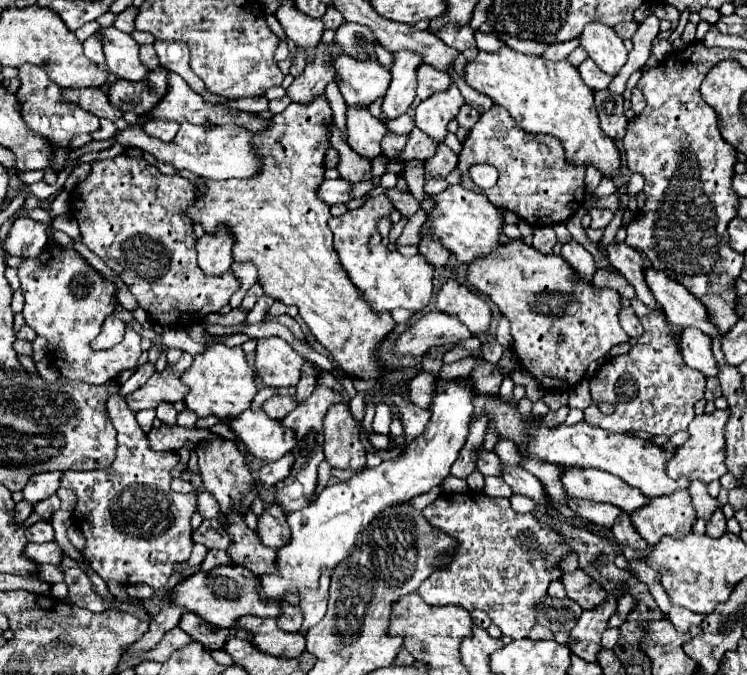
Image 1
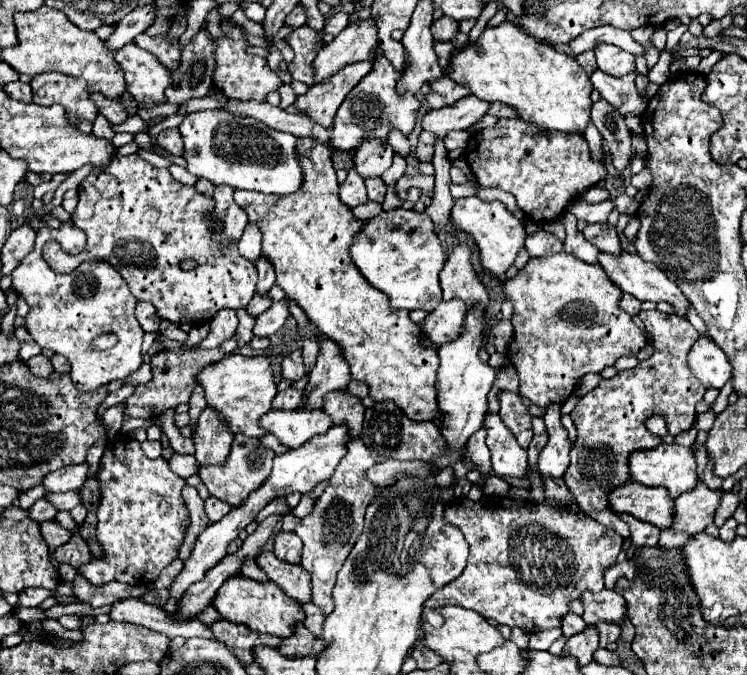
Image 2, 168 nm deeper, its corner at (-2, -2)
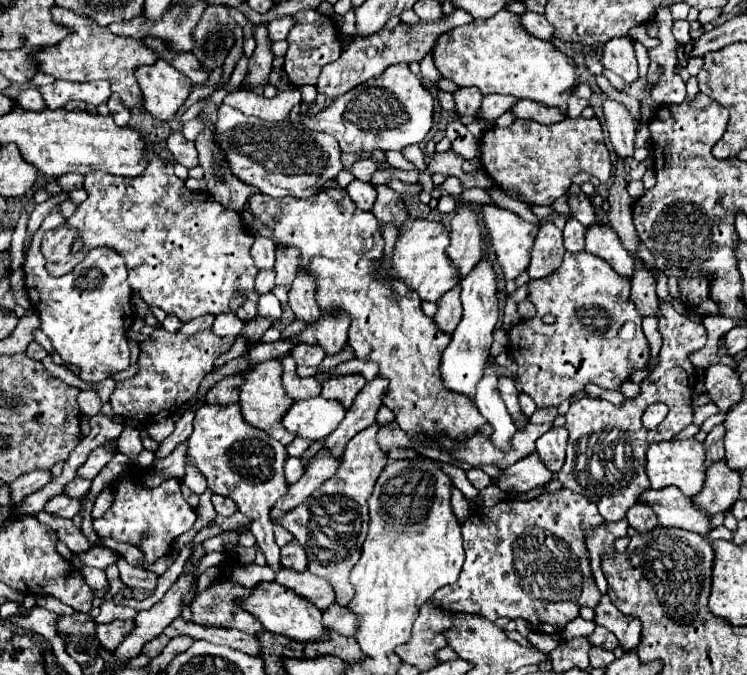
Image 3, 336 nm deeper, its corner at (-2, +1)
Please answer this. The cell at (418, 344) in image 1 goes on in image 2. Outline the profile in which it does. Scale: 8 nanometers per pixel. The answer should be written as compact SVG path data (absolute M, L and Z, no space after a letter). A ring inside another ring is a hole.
M460 300L440 302L438 308L432 310L422 324L426 338L434 346L442 346L442 344L456 340L464 330L466 312L468 312L468 308Z

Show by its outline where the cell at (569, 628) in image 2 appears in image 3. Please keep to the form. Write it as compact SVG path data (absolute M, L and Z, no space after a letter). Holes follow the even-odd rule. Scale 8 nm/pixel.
M576 617L574 621L570 621L570 625L566 625L566 629L562 631L562 639L572 639L572 637L588 637L594 631L596 623L594 621L584 621L582 617Z

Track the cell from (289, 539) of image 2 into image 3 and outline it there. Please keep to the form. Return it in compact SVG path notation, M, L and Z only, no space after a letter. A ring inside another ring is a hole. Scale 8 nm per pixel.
M290 541L288 545L282 547L282 567L294 569L294 571L304 571L306 569L306 553L298 545L298 541Z

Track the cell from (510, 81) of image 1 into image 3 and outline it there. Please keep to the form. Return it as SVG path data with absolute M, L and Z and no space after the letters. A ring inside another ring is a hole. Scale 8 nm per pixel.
M500 11L490 19L474 19L472 23L468 23L466 27L456 27L444 35L440 35L434 43L432 49L432 57L434 63L438 67L438 71L458 83L460 87L478 87L484 95L488 93L498 93L498 95L514 95L518 99L532 99L532 101L540 101L548 107L560 107L566 111L566 101L572 97L572 87L576 87L576 67L574 61L560 53L552 43L548 41L540 41L536 37L532 37L520 23L520 15L512 13L512 11Z

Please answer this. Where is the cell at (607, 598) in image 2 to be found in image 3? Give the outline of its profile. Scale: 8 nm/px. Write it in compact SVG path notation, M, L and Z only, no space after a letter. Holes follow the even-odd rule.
M608 595L602 597L598 609L596 609L596 625L604 625L606 629L610 629L620 645L624 647L624 651L634 651L640 645L640 619L636 617L626 617L622 611L618 611L612 601L608 599Z

